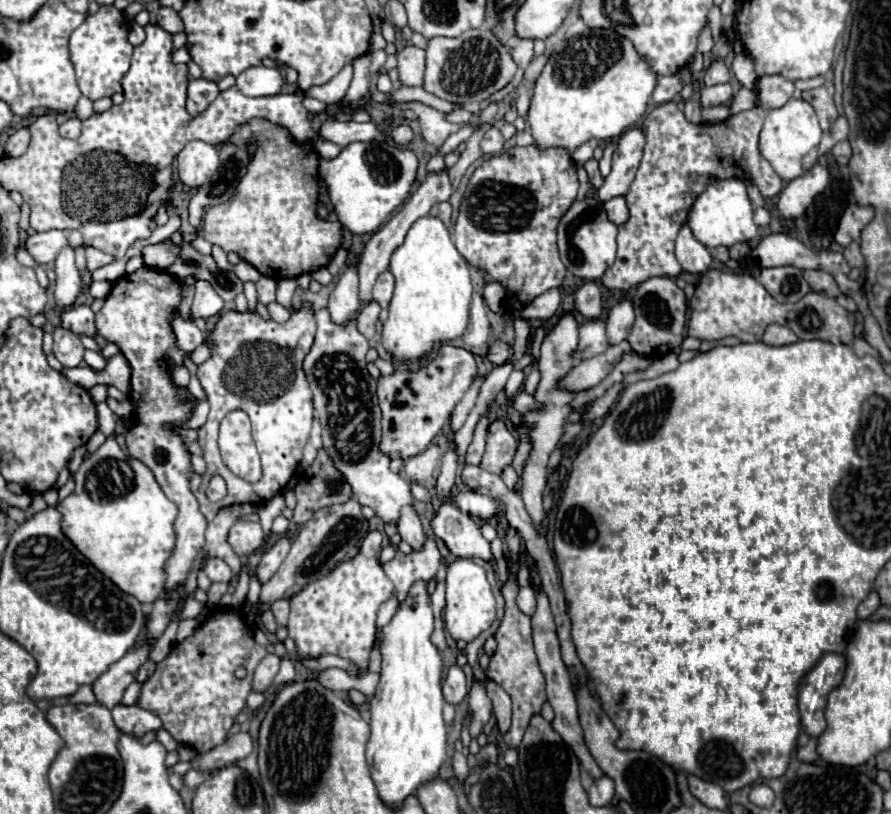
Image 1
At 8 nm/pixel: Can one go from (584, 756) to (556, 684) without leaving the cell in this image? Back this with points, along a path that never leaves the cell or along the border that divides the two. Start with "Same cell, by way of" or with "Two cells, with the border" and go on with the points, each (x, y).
Same cell, by way of (571, 719)

